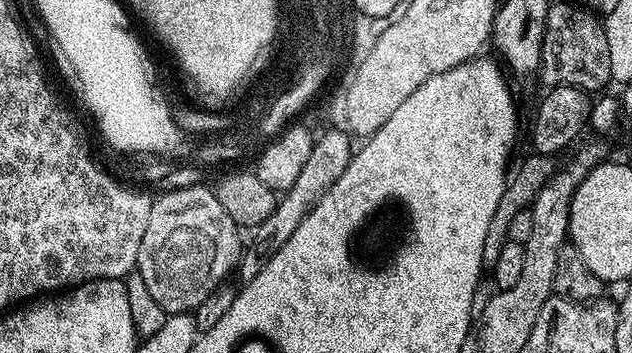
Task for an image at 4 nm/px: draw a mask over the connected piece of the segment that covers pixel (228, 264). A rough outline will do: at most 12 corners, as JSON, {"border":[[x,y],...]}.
{"border":[[217,191],[154,200],[135,264],[167,315],[187,315],[244,251]]}

